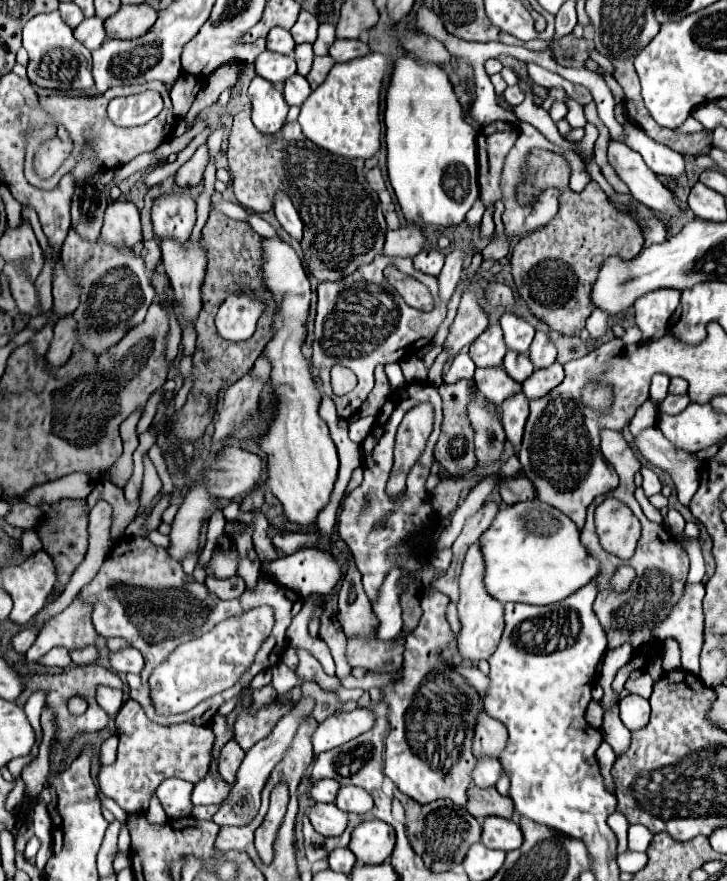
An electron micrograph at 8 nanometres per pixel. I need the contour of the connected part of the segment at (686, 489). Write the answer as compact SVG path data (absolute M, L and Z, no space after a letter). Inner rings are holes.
M657 427L645 429L635 439L635 443L637 443L639 453L649 463L653 463L655 467L661 467L663 471L671 475L679 501L683 505L689 505L693 493L699 487L699 465L701 463L697 463L697 455L681 451L679 447L673 447L673 443L669 443Z

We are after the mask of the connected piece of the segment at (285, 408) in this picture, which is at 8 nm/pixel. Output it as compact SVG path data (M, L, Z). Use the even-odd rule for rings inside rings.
M263 239L263 253L265 287L273 291L281 311L275 319L277 331L263 351L273 363L271 381L277 395L277 415L267 435L259 441L261 449L269 459L269 479L266 480L266 488L271 489L273 495L281 501L287 521L297 531L309 531L317 523L317 515L327 507L339 471L337 449L329 435L329 427L317 413L321 397L313 385L309 361L301 353L311 299L309 275L305 271L305 263L285 241Z

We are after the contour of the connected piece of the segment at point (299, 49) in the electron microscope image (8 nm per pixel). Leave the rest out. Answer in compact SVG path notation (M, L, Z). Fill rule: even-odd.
M301 43L295 47L295 61L297 61L297 73L307 75L311 71L311 63L313 63L313 49L309 43Z

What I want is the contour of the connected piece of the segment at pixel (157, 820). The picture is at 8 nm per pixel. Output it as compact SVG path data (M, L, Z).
M155 795L151 797L151 805L149 805L149 809L147 809L145 815L147 815L147 819L149 819L151 825L163 825L163 823L167 821L167 815L165 815L165 811L161 809L161 803L157 801Z

